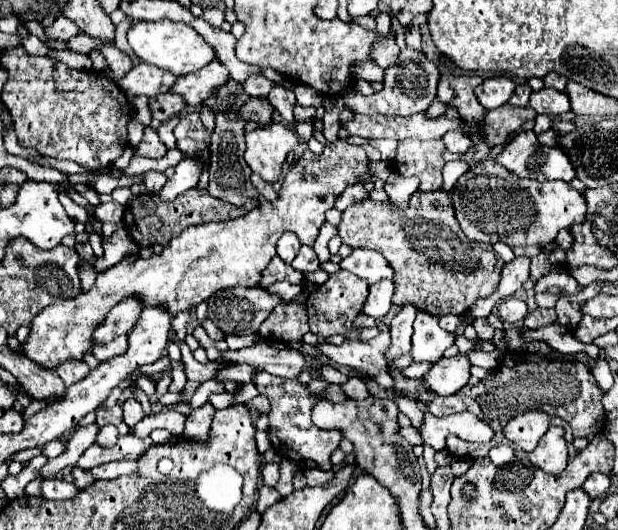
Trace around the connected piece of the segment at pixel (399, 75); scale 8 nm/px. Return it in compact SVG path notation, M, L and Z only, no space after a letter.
M403 47L401 53L399 53L399 61L385 69L385 75L383 75L383 91L379 93L373 93L371 97L365 97L365 95L343 95L339 97L337 105L333 107L333 111L327 111L325 117L323 117L323 135L329 143L335 143L337 141L337 131L339 131L339 111L343 107L349 107L353 113L363 113L363 115L399 115L399 117L409 117L409 115L415 115L415 113L423 113L429 103L435 99L435 89L437 89L437 81L439 81L439 71L435 67L433 61L429 61L425 57L423 51L417 51L413 47Z

